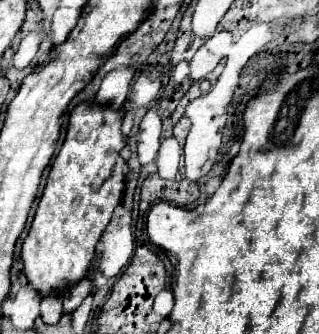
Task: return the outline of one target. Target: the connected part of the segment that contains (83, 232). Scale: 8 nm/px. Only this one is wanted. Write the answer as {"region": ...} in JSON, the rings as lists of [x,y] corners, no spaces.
{"region":[[[82,101],[70,113],[64,145],[52,163],[36,217],[22,245],[26,279],[40,295],[48,295],[62,285],[74,285],[86,277],[96,243],[124,193],[126,161],[120,157],[120,151],[126,147],[126,141],[120,131],[122,117],[120,109],[96,101]]]}

